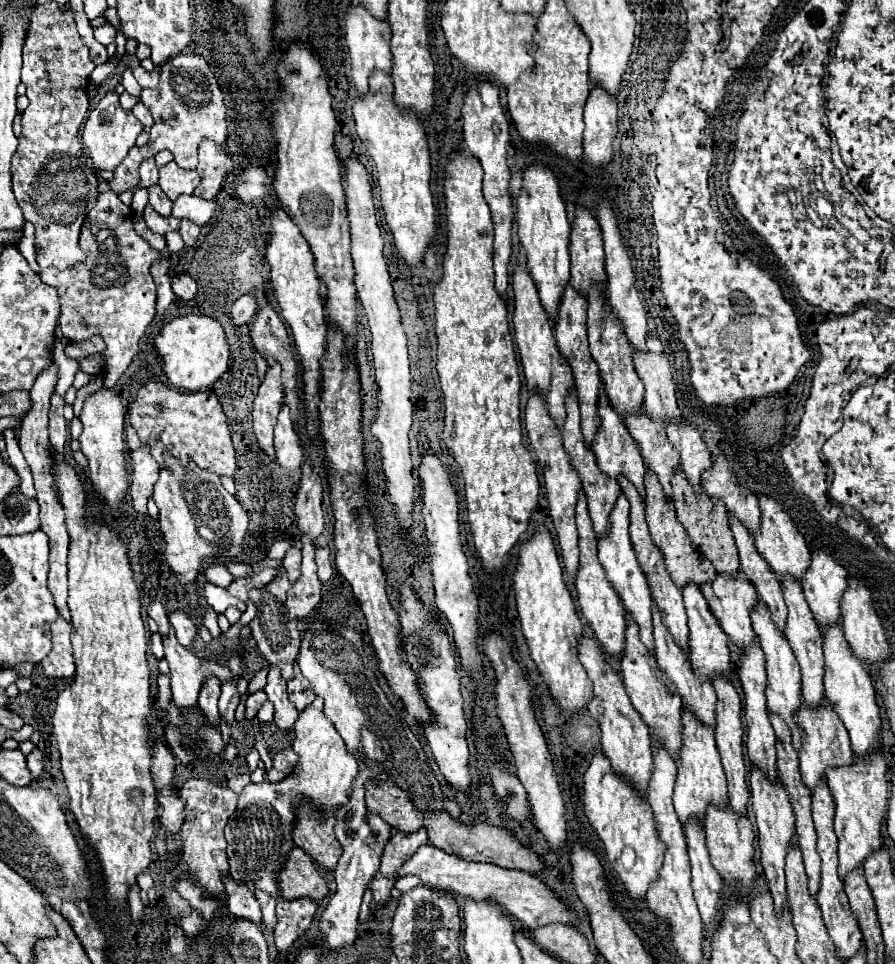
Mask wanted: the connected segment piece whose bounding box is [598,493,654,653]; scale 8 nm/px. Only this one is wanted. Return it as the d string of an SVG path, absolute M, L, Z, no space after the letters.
M624 493L618 495L618 501L610 513L610 527L606 535L598 537L598 559L602 563L602 567L606 569L606 575L610 579L610 583L614 585L614 589L618 591L624 609L634 617L634 621L640 627L640 639L642 643L654 653L654 641L652 641L652 613L650 613L650 603L652 603L652 595L650 595L650 587L648 581L644 579L644 571L640 571L640 565L636 563L636 553L632 551L632 541L628 535L628 519L630 519L630 503L626 499Z

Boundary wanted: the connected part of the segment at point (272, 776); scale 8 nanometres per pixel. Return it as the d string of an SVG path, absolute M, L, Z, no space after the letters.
M286 749L286 751L278 753L278 755L274 757L274 765L272 765L272 769L266 773L266 777L268 777L272 783L276 783L276 781L280 781L280 779L286 779L286 777L292 773L292 767L296 767L296 759L298 759L298 755L296 755L292 749Z

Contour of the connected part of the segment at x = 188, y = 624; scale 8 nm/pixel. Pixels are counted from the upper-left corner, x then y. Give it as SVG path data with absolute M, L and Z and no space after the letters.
M172 611L168 615L174 631L176 631L176 637L178 637L178 643L184 647L184 649L192 649L192 639L196 635L196 625L192 621L192 617L186 613L186 611Z

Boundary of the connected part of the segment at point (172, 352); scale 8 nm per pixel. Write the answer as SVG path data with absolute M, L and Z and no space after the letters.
M182 315L168 321L154 337L154 347L168 381L180 391L202 391L214 385L228 369L228 345L222 325L206 315Z

